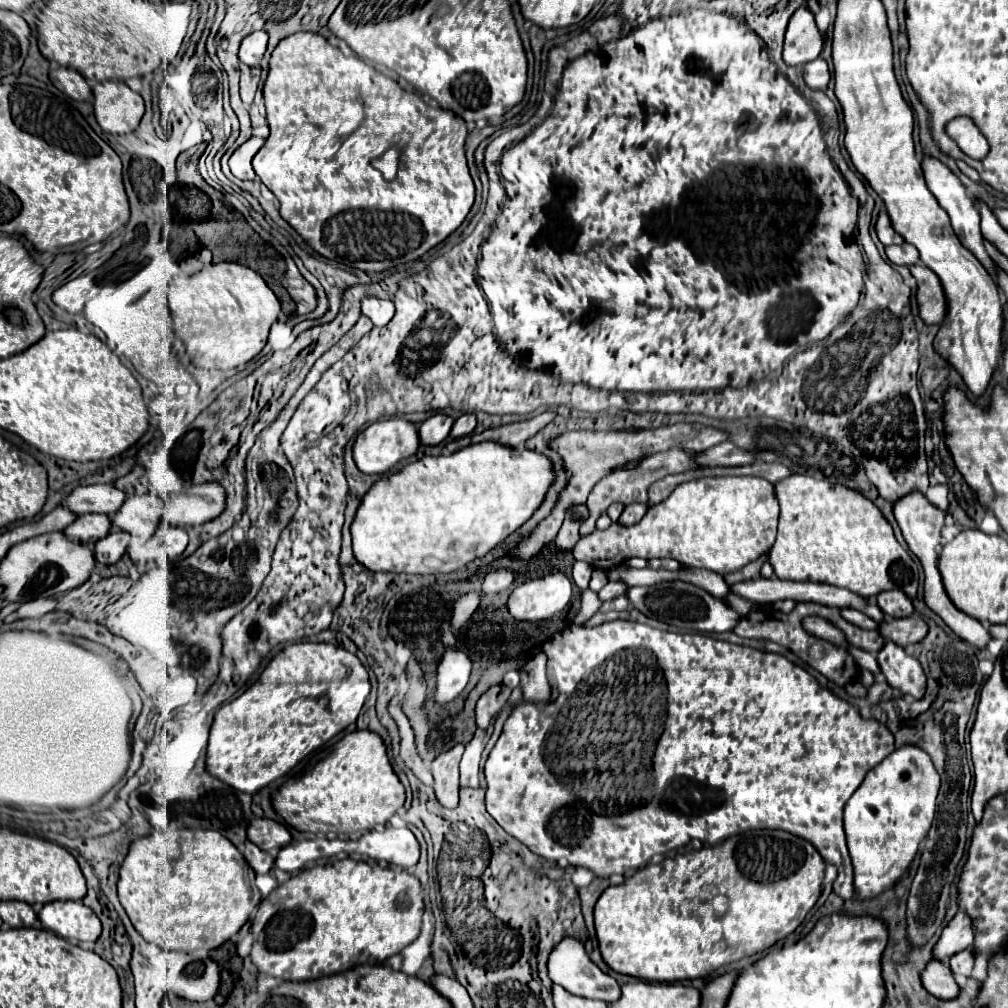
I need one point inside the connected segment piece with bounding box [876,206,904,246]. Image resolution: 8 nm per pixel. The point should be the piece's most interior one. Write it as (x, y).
(886, 235)

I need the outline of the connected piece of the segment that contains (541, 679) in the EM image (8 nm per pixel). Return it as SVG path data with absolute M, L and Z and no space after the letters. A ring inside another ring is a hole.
M536 652L520 668L520 688L526 702L548 702L550 684L546 680L546 654Z

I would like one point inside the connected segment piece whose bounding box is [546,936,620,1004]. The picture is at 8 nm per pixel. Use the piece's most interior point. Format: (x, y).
(568, 964)

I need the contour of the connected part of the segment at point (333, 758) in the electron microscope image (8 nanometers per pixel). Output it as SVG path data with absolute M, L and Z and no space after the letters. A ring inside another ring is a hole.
M356 730L340 738L332 752L300 778L286 780L272 796L272 808L298 832L350 834L386 824L406 800L404 786L394 774L382 738L370 730Z

